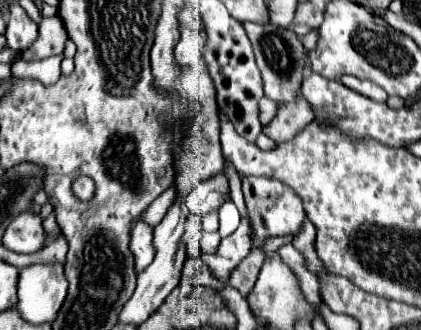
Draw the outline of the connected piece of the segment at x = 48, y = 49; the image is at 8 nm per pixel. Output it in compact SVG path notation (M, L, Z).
M59 16L43 18L39 24L39 36L31 48L27 48L21 58L23 60L43 60L49 56L61 56L67 40L67 30Z

